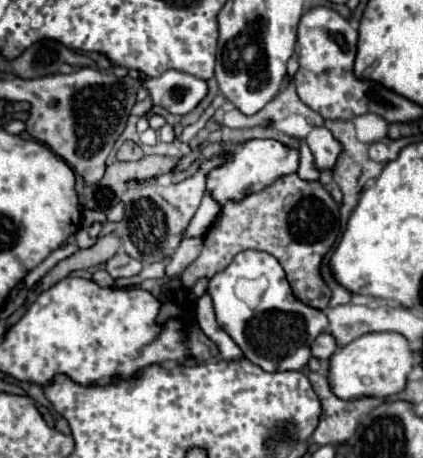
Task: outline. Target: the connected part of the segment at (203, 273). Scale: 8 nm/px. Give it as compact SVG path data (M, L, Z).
M297 173L285 175L263 191L235 203L229 201L221 209L213 227L205 233L201 255L181 273L181 281L191 287L201 277L211 279L215 273L223 271L237 253L257 249L279 259L297 299L323 311L329 307L331 289L321 277L321 261L339 235L337 217L339 205L321 183L301 181Z

